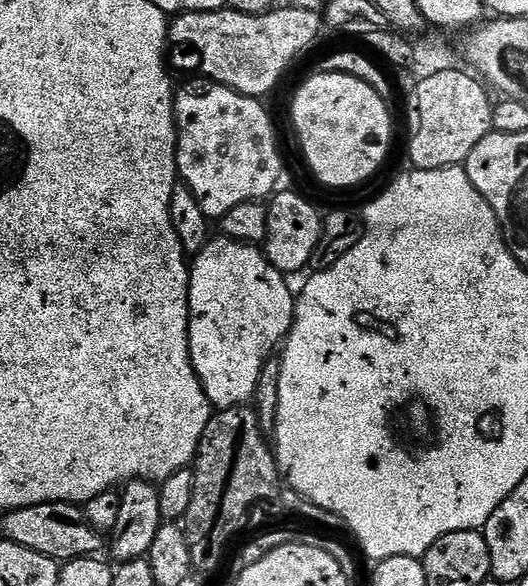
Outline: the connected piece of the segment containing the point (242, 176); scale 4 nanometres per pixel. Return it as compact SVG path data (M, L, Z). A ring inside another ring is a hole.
M200 82L204 84L188 84L185 88L175 89L172 101L174 102L174 114L176 115L176 170L179 179L193 192L195 198L202 208L202 212L210 220L219 220L235 206L250 200L263 201L271 197L279 187L280 171L284 164L280 161L280 148L276 145L276 128L272 125L272 116L263 108L261 101L255 96L244 96L240 92L228 88L225 84L213 84L211 82Z

